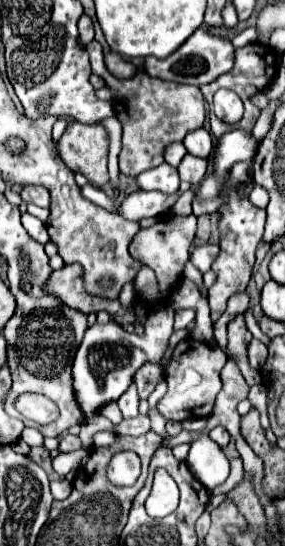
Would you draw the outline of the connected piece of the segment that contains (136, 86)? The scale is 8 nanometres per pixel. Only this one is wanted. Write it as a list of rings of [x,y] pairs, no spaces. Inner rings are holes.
[[[91,41],[85,49],[91,57],[93,73],[101,75],[105,85],[115,91],[111,103],[115,105],[115,115],[123,125],[123,149],[119,153],[119,169],[123,175],[137,177],[139,173],[161,165],[165,161],[163,151],[167,145],[183,141],[187,133],[203,127],[205,99],[199,87],[155,79],[145,71],[137,71],[131,79],[117,79],[103,63],[101,43]]]

